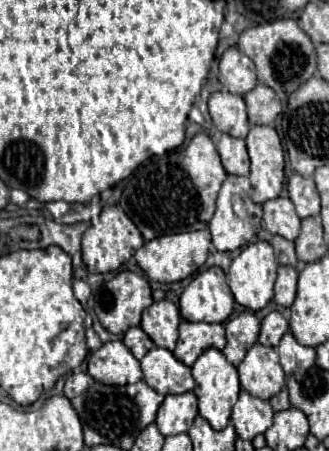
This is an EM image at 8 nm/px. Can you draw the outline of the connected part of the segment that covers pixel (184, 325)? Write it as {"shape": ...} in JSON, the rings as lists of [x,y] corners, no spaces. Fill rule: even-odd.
{"shape":[[[181,322],[179,340],[173,356],[181,360],[185,366],[193,366],[199,354],[207,348],[223,350],[225,346],[225,328],[223,324],[207,324],[207,322]]]}

